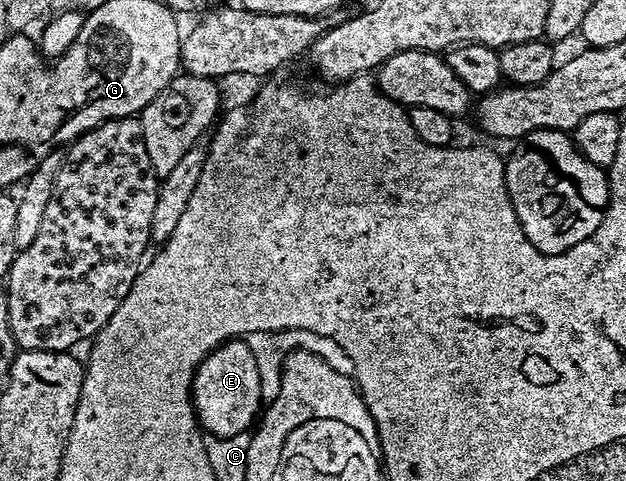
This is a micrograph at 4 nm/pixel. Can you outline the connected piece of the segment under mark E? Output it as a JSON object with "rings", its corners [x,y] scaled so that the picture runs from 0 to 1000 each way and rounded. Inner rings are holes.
{"rings":[[[390,703],[359,707],[350,723],[334,732],[331,744],[313,765],[307,786],[307,850],[316,859],[339,898],[364,904],[390,888],[399,857],[393,857],[396,827],[406,827],[406,790],[419,790],[419,769],[409,759],[411,734]]]}

